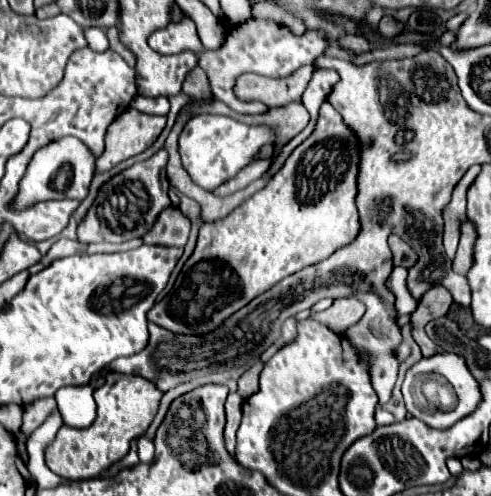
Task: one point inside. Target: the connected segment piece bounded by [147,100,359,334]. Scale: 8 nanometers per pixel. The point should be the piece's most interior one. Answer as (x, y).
(307, 210)

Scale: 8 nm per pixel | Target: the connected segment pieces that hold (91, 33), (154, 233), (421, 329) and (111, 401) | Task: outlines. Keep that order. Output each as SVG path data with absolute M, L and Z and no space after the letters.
M87 28L85 30L85 36L87 36L87 46L95 52L103 52L109 48L109 42L107 42L107 36L105 36L105 30L103 28Z
M169 206L161 212L153 228L143 236L145 244L159 246L185 246L191 230L191 220L181 214L179 208Z
M435 286L431 290L427 290L421 298L419 298L419 304L417 304L417 310L411 314L411 334L415 338L415 342L419 344L423 356L433 356L437 352L441 352L439 346L435 346L435 342L429 340L429 336L425 334L425 324L433 318L439 318L439 316L445 316L449 306L451 306L453 298L449 294L447 288L441 288L441 286Z
M107 372L105 379L101 377L96 380L94 388L97 388L93 392L93 398L97 402L95 422L83 430L61 426L53 444L45 450L47 466L55 474L69 480L81 480L95 474L99 476L99 472L103 474L113 462L123 458L129 452L131 440L143 436L149 424L153 422L159 410L159 400L163 396L151 382L145 382L139 376L127 376L115 372Z

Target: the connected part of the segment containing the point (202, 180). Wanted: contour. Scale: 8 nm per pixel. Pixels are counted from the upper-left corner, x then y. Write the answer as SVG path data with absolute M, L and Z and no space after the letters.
M198 115L191 118L179 136L179 154L183 168L191 180L207 192L233 178L245 164L253 162L253 156L263 144L273 144L275 136L269 128L245 126L231 118L219 115Z

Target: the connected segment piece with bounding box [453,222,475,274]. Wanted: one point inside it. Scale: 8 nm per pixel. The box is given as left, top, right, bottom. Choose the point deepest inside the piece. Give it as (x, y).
(464, 257)

